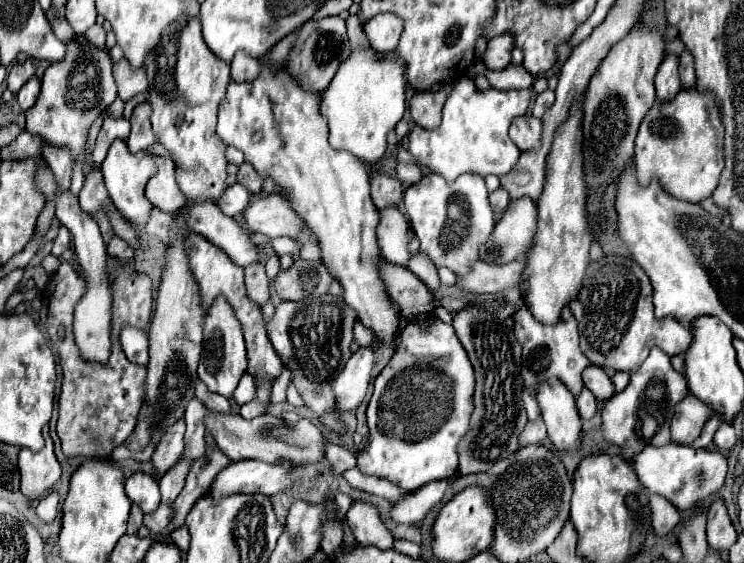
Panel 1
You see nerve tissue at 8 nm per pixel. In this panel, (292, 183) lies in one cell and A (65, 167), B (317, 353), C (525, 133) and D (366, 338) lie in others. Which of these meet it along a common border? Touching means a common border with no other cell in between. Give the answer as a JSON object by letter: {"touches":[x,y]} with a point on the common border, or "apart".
{"A":"apart","B":{"touches":[350,307]},"C":"apart","D":{"touches":[367,327]}}

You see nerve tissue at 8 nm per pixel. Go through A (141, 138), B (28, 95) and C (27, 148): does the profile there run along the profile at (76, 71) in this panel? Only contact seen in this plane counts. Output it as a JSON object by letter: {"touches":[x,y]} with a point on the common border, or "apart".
{"A":"apart","B":{"touches":[36,97]},"C":{"touches":[35,133]}}

